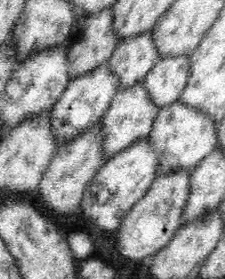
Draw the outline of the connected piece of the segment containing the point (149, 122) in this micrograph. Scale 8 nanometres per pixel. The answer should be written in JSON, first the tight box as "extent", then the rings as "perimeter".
{"extent":[101,82,160,161],"perimeter":[[[140,82],[130,89],[119,88],[107,110],[103,117],[103,129],[101,129],[104,161],[111,159],[115,153],[127,149],[135,141],[149,137],[160,108],[151,101],[149,92],[145,90],[145,83]]]}

